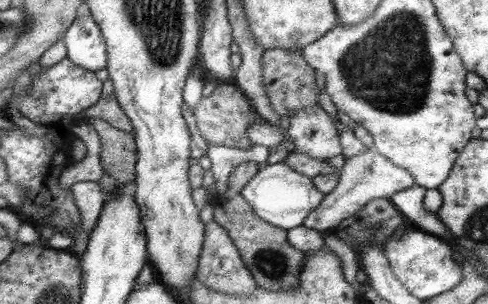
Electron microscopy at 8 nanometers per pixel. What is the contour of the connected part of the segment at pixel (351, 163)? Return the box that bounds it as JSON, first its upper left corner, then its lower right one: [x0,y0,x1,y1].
[301,147,415,233]

